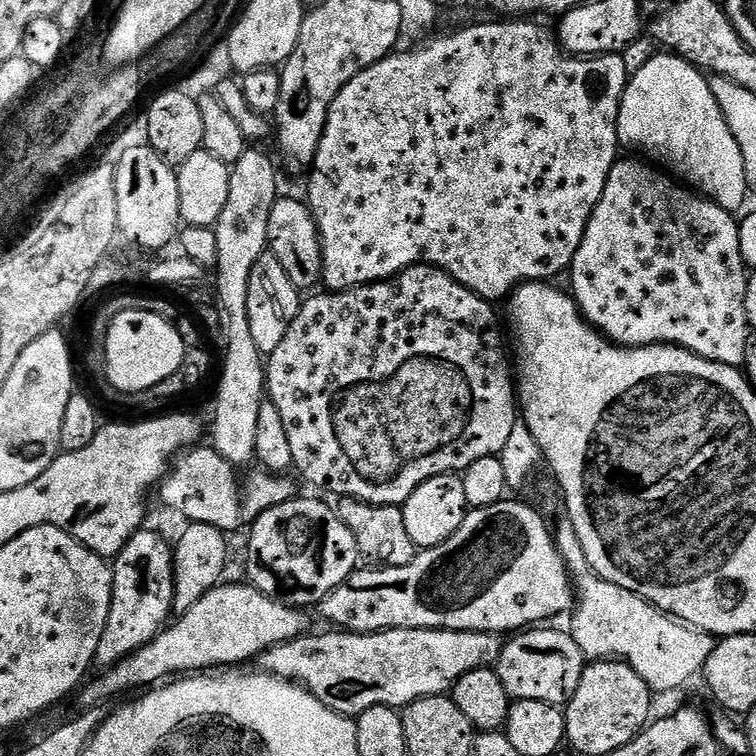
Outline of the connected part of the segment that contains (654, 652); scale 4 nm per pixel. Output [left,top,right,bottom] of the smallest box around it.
[554,514,714,694]

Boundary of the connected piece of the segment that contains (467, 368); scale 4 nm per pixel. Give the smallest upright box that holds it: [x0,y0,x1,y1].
[266,264,518,506]

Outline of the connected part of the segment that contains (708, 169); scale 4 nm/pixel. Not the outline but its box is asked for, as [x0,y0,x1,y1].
[616,55,750,213]

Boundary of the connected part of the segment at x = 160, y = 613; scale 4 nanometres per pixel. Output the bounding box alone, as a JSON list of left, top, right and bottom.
[94,530,174,669]

